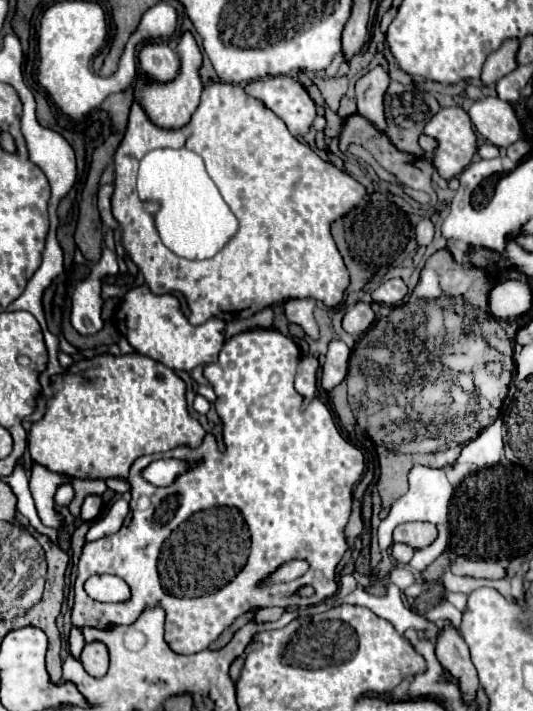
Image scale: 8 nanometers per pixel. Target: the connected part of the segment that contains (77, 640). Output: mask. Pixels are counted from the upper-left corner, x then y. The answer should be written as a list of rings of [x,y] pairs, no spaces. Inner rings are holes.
[[[77,625],[71,627],[71,633],[69,633],[69,649],[71,649],[71,655],[79,659],[79,653],[85,645],[85,637],[83,637],[83,631],[77,629]]]

